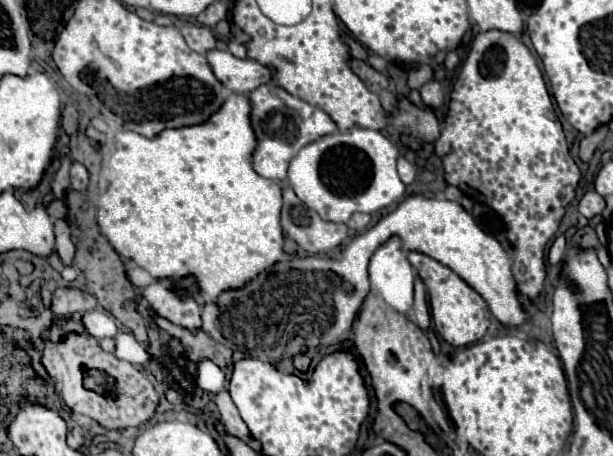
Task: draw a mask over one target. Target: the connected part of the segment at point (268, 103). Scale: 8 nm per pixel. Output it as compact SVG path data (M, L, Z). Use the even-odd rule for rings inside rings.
M263 84L255 88L249 94L253 102L251 110L251 124L255 130L255 136L259 140L257 150L253 152L253 168L257 174L263 178L271 180L285 180L287 178L287 168L291 158L309 142L319 140L321 136L333 134L337 130L335 122L319 108L287 94L283 88L273 86L273 84Z

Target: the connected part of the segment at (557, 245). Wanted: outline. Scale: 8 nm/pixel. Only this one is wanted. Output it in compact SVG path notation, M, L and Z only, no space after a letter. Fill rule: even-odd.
M557 236L549 248L549 256L547 256L549 264L557 266L559 260L563 258L563 254L565 254L565 236Z

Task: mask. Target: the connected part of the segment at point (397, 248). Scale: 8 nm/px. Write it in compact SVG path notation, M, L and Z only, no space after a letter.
M399 236L385 240L369 260L369 280L381 298L407 314L413 304L413 270Z

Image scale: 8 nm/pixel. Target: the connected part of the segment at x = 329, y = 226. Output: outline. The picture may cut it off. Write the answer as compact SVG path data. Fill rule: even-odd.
M283 186L283 230L309 254L329 254L337 250L349 236L347 224L335 224L321 220L317 212L311 212L291 190Z

